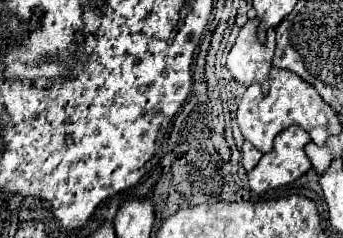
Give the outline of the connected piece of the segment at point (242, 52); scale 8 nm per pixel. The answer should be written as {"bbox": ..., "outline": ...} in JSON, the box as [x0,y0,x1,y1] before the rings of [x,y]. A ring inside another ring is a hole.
{"bbox":[228,18,276,86],"outline":[[[258,18],[248,20],[242,26],[238,38],[234,40],[234,46],[228,56],[228,62],[232,62],[232,68],[236,68],[236,80],[242,82],[244,86],[250,86],[254,82],[264,84],[272,68],[272,58],[276,48],[275,30],[271,28],[266,44],[260,44],[256,38],[256,28],[258,28]]]}

